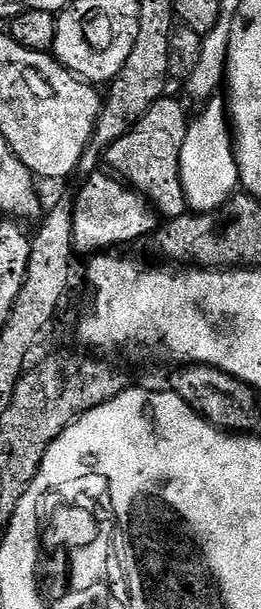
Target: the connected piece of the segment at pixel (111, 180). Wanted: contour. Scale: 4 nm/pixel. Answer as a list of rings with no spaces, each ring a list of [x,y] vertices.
[[[97,170],[80,181],[80,189],[72,200],[72,246],[77,253],[96,254],[101,250],[116,250],[119,244],[132,244],[143,236],[151,237],[157,231],[158,216],[152,205],[123,180],[107,171]]]

